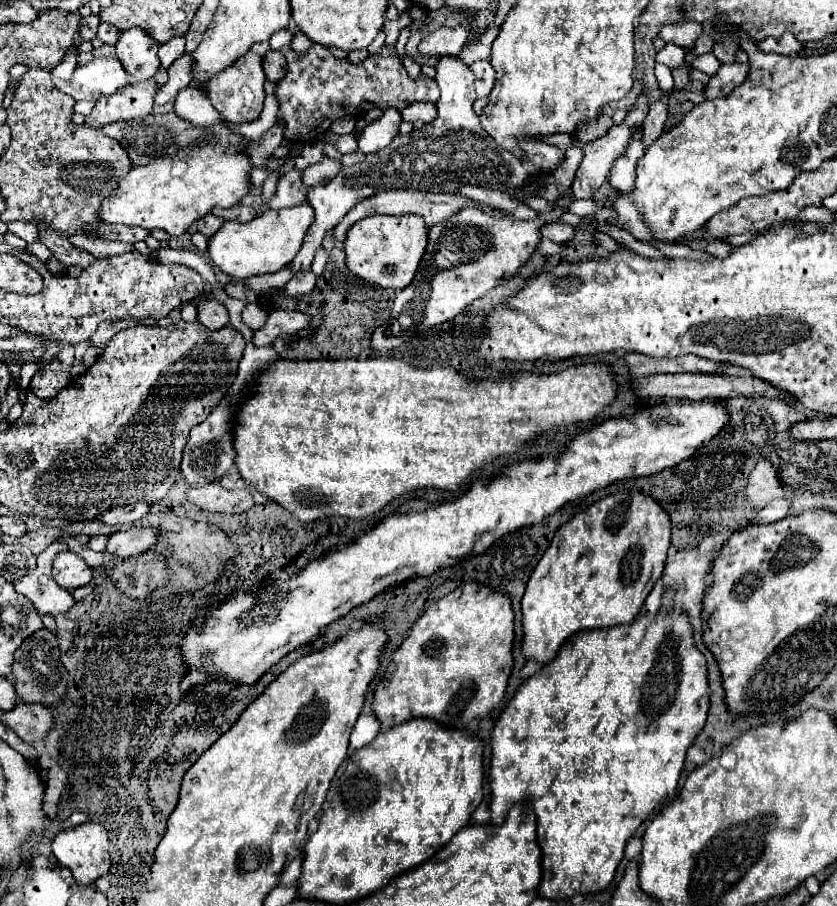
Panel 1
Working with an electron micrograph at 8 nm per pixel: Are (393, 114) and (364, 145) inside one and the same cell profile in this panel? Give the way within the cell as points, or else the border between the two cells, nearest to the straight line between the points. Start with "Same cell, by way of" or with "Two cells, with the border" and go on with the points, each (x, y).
Same cell, by way of (381, 130)

